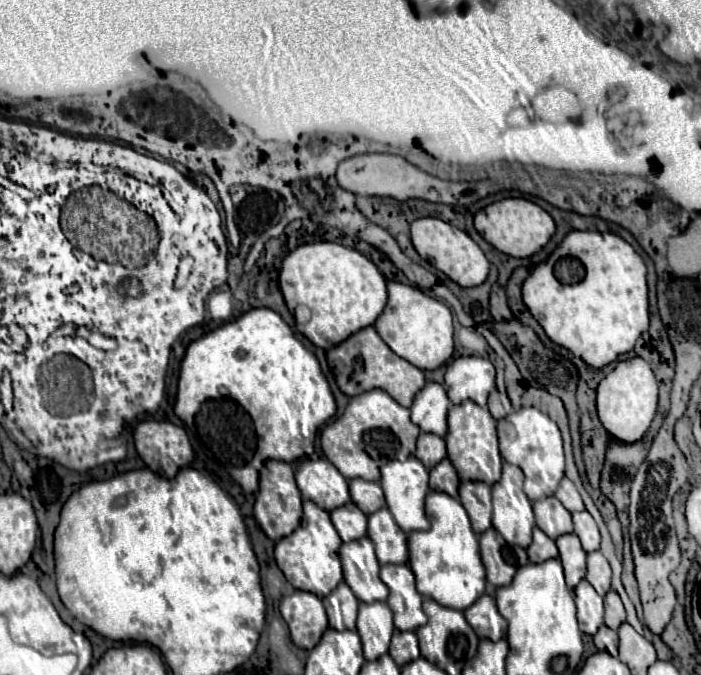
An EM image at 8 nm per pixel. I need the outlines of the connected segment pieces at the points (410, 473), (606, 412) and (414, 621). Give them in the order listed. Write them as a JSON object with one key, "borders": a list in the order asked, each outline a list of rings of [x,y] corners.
{"borders":[[[[410,455],[406,461],[388,461],[386,465],[380,467],[380,485],[386,497],[386,505],[390,509],[390,513],[394,513],[394,521],[398,521],[398,525],[402,525],[402,529],[406,529],[406,533],[410,531],[426,531],[430,527],[426,515],[424,515],[424,497],[428,493],[428,469],[422,465],[422,461],[418,461],[418,457]]],[[[642,357],[620,361],[596,389],[596,409],[604,429],[624,443],[640,441],[658,408],[658,383],[650,365]]],[[[382,565],[380,579],[390,589],[388,605],[394,613],[394,625],[400,631],[416,631],[428,617],[422,611],[422,597],[416,591],[414,573],[408,565]]]]}

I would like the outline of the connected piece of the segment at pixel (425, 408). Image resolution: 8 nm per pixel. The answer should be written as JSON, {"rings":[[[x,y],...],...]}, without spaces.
{"rings":[[[426,383],[416,395],[410,407],[412,421],[426,433],[446,435],[446,415],[448,415],[448,397],[440,383]]]}

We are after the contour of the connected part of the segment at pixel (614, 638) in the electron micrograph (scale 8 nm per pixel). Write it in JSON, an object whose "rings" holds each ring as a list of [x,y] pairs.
{"rings":[[[602,625],[602,629],[594,635],[594,643],[600,651],[608,651],[614,657],[618,657],[618,635],[616,635],[616,631],[608,629],[606,625]]]}

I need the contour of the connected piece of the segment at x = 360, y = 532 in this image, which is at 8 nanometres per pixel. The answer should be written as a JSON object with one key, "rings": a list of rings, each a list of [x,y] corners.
{"rings":[[[346,503],[330,511],[330,519],[342,541],[354,541],[366,535],[368,517],[354,503]]]}

